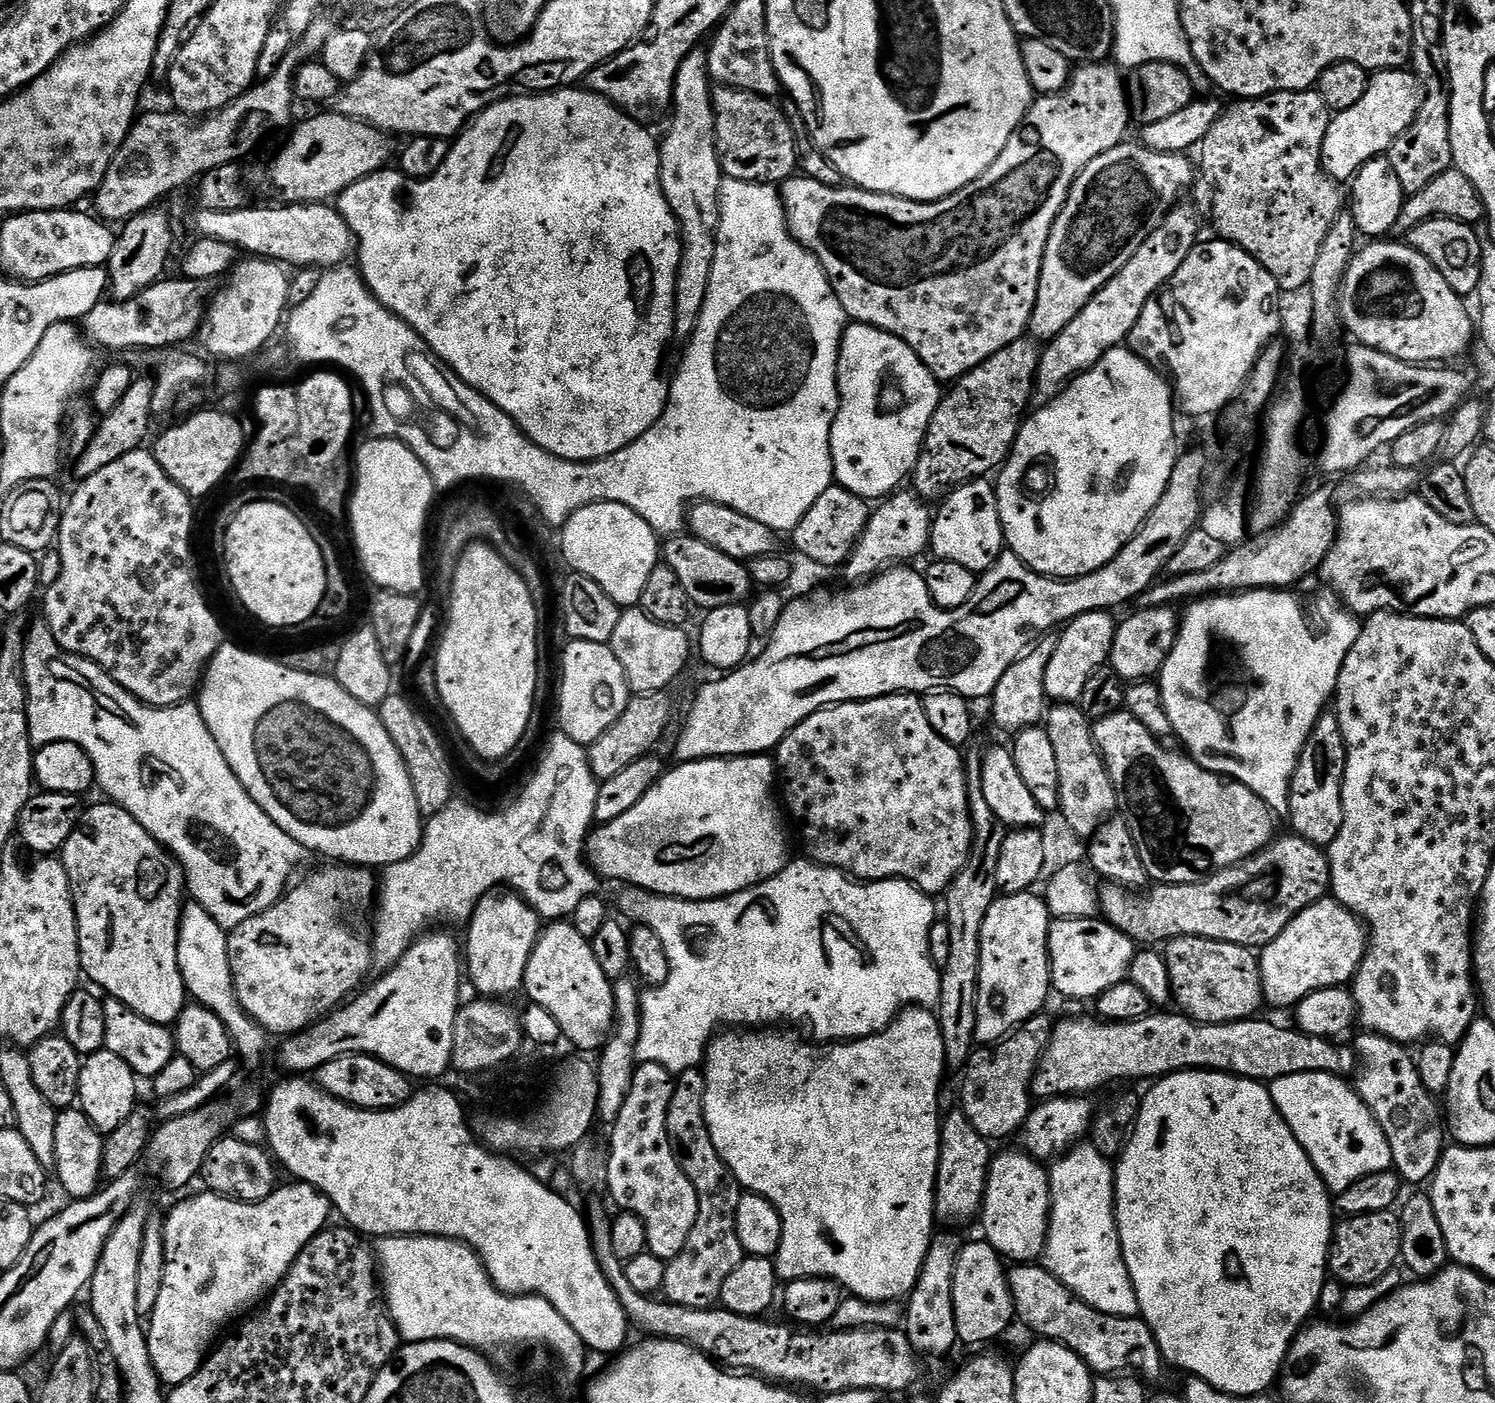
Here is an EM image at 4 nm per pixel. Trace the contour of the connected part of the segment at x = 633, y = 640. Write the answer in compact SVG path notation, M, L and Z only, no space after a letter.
M638 606L621 611L610 647L614 658L618 658L618 666L622 666L629 693L650 694L671 689L671 684L683 674L688 655L694 652L693 641L692 644L688 641L684 631L683 627L654 622L654 618L647 616Z

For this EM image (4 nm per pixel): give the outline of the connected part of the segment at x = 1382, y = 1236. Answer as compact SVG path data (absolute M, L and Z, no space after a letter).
M1395 1211L1349 1216L1341 1219L1332 1229L1332 1245L1328 1251L1329 1273L1350 1288L1378 1282L1382 1274L1397 1267L1401 1246L1400 1217Z

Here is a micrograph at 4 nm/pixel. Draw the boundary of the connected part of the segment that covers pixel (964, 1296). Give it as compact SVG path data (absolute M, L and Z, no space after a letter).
M983 1238L972 1240L969 1244L967 1241L958 1254L958 1266L954 1266L954 1322L957 1341L961 1345L991 1345L988 1344L991 1340L998 1339L1014 1324L1015 1315L1008 1268L1000 1253Z

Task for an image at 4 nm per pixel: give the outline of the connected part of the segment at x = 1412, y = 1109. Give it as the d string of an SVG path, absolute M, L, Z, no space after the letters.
M1360 1034L1356 1040L1356 1056L1360 1059L1360 1069L1356 1072L1354 1087L1362 1102L1370 1110L1370 1114L1382 1126L1382 1134L1386 1134L1386 1142L1390 1146L1392 1168L1405 1185L1424 1184L1431 1181L1436 1173L1440 1155L1446 1147L1446 1120L1442 1108L1436 1105L1437 1097L1426 1086L1422 1086L1422 1078L1418 1078L1418 1070L1413 1053L1397 1040L1388 1040L1375 1034Z

